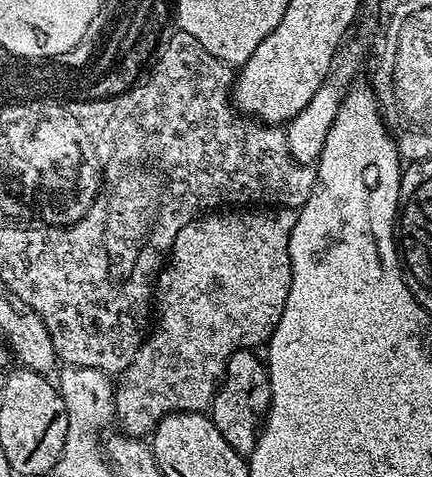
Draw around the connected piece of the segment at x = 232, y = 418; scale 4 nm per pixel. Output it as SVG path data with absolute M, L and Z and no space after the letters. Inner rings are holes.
M240 350L227 360L225 377L222 378L217 394L213 397L211 417L223 432L223 440L235 448L235 452L242 456L252 454L257 447L259 431L263 426L263 419L269 413L271 388L269 387L269 372L264 361L256 358L253 350Z

